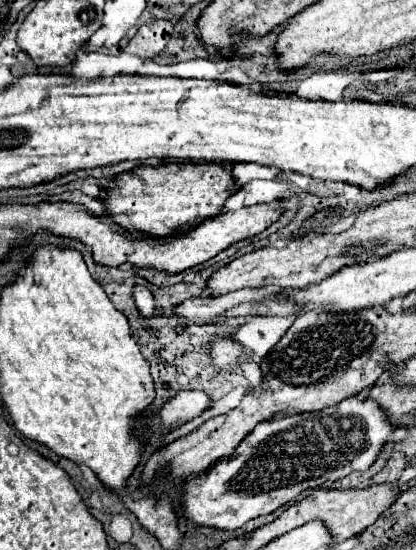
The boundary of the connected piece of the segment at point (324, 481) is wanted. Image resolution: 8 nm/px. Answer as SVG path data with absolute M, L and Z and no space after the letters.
M357 394L341 400L331 408L323 408L319 412L275 416L275 420L257 424L255 432L243 438L243 442L235 448L231 458L219 460L203 476L187 482L187 490L183 496L183 512L193 524L199 524L199 526L237 530L257 516L275 512L277 508L291 502L305 490L329 488L335 480L355 470L369 470L395 428L397 426L389 422L387 412L375 400L371 398L359 400Z

